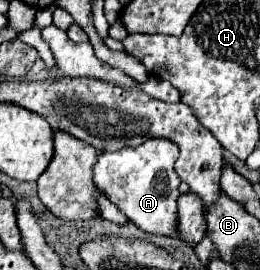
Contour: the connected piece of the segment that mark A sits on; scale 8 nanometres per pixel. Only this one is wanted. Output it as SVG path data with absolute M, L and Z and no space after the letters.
M148 139L138 147L122 147L118 151L102 151L92 167L94 173L94 183L100 187L106 197L132 221L136 223L142 231L146 233L160 233L160 235L174 235L176 233L176 199L178 199L178 185L182 183L180 177L174 171L174 163L180 155L180 149L176 143L170 139Z

